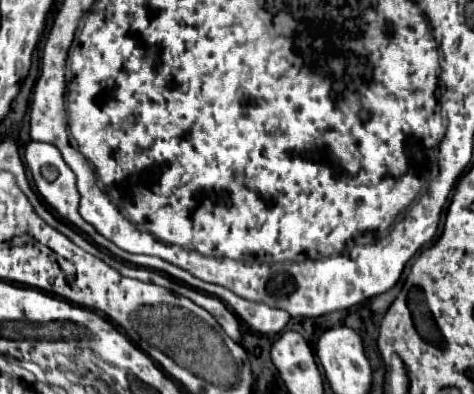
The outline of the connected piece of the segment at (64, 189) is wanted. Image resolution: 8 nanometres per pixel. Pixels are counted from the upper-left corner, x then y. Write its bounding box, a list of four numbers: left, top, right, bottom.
[24,142,102,240]

